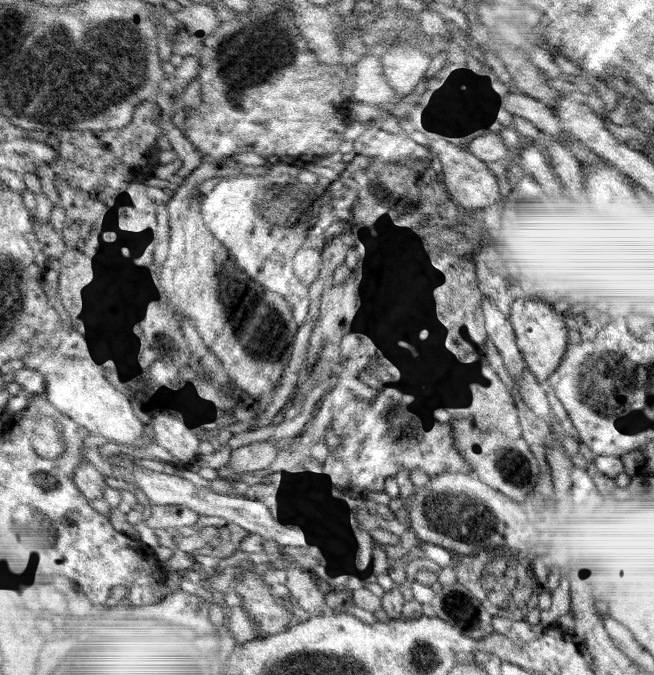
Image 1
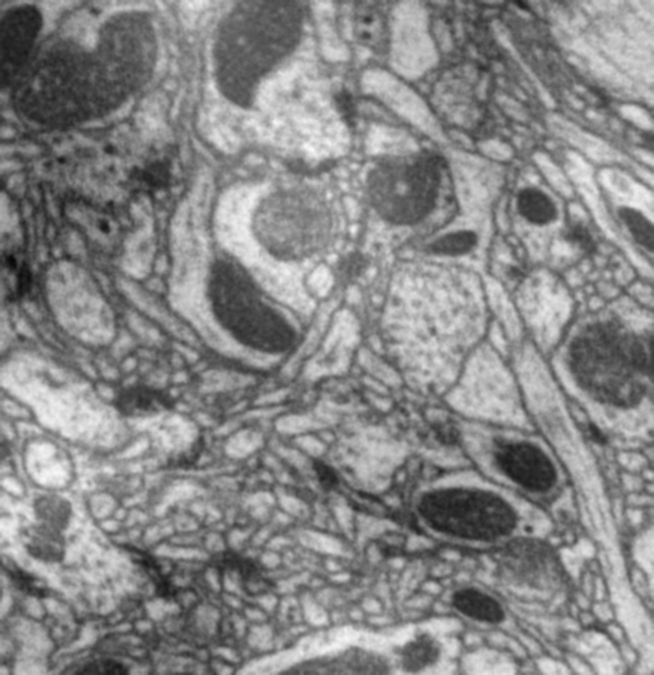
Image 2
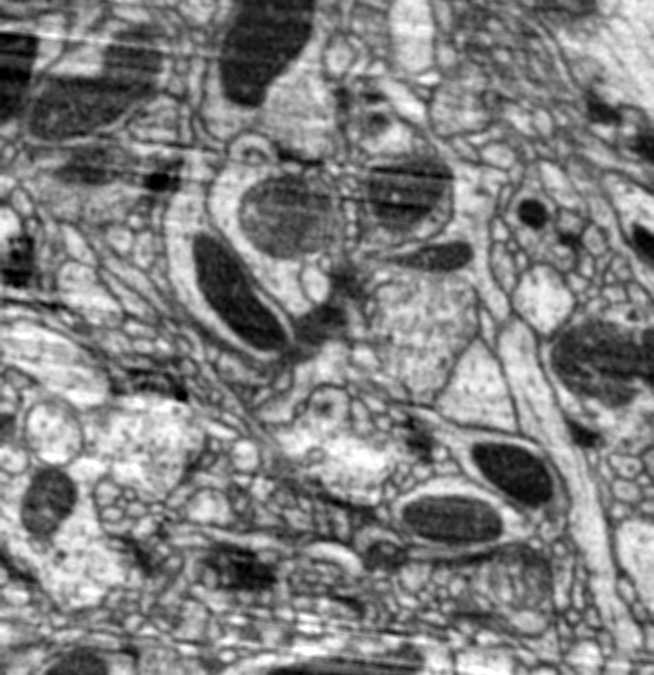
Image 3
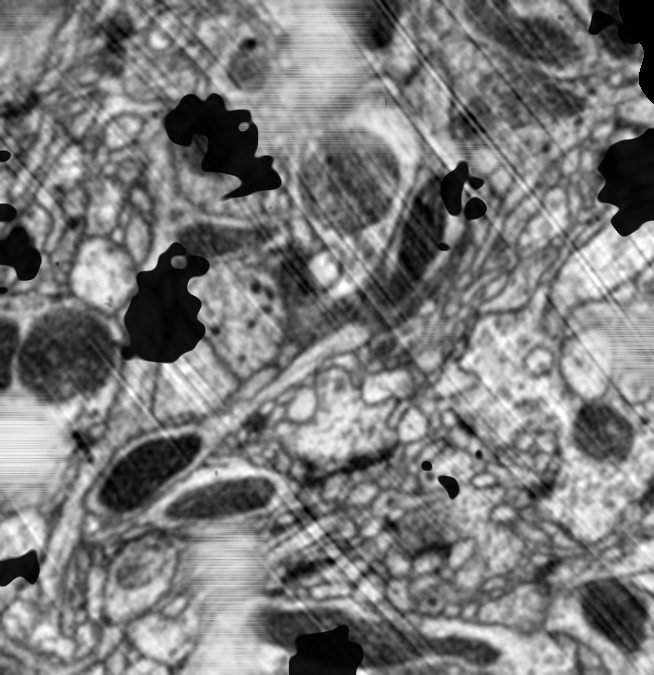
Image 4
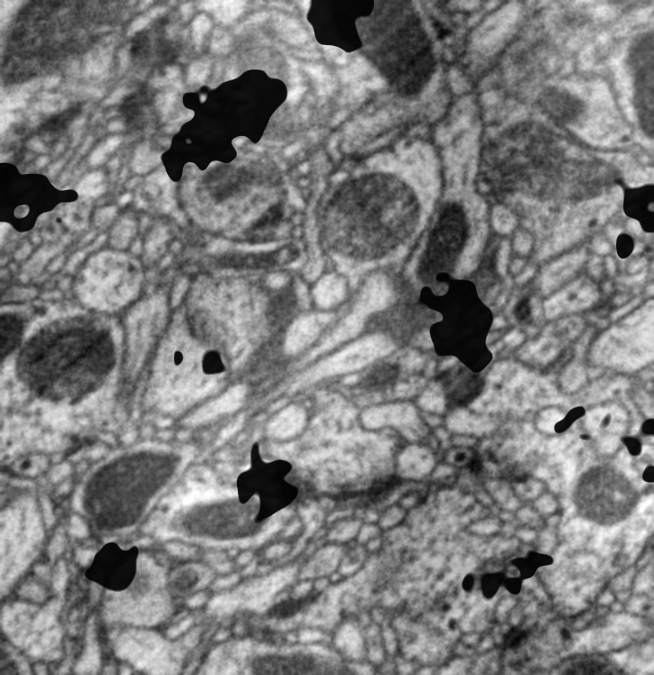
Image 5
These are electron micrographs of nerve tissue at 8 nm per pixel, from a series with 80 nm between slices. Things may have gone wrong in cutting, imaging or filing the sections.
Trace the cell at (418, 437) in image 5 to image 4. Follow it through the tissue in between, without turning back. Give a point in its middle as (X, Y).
(398, 383)

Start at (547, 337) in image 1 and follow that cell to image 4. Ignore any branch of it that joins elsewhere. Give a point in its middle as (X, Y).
(104, 273)

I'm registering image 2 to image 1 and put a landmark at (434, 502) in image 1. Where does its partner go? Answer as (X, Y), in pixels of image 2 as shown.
(447, 503)

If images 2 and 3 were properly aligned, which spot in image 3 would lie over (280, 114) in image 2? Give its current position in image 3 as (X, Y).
(284, 112)

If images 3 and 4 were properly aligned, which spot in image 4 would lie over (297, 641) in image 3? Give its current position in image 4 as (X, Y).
(383, 599)

